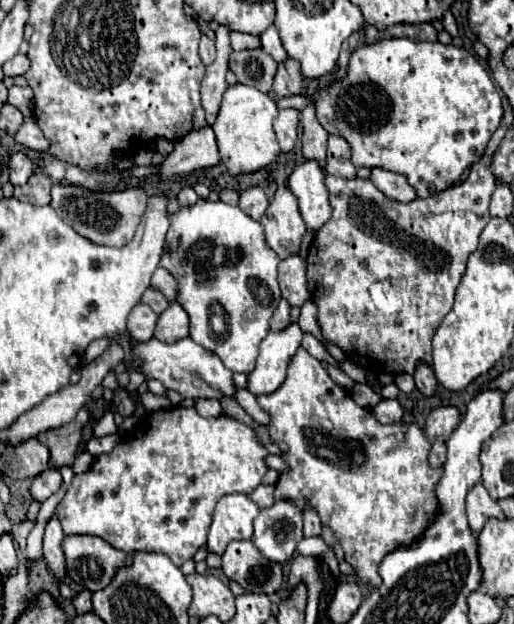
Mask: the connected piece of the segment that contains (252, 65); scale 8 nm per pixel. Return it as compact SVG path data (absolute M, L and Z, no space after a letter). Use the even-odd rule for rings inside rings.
M263 49L253 51L233 51L231 53L231 71L237 75L239 83L251 85L261 93L273 93L273 77L277 73L277 61L267 55Z

